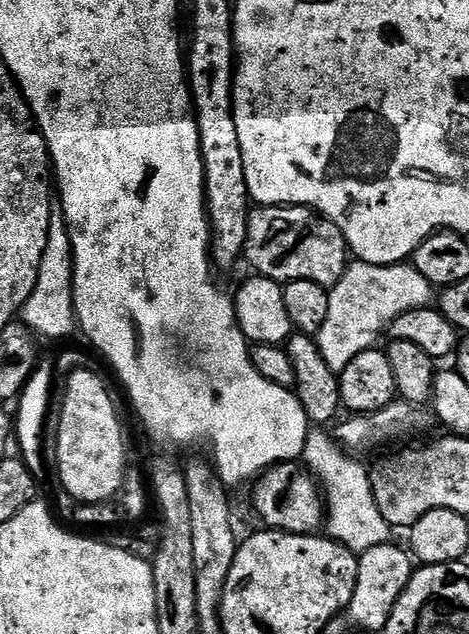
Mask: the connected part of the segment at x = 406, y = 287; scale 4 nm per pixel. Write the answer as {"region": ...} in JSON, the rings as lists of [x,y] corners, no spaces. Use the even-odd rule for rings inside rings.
{"region":[[[360,260],[354,263],[346,265],[341,279],[329,290],[327,320],[323,320],[323,328],[315,335],[327,368],[334,372],[347,368],[363,351],[374,349],[377,337],[384,335],[396,318],[412,310],[432,307],[435,302],[434,285],[412,264],[373,266]]]}

